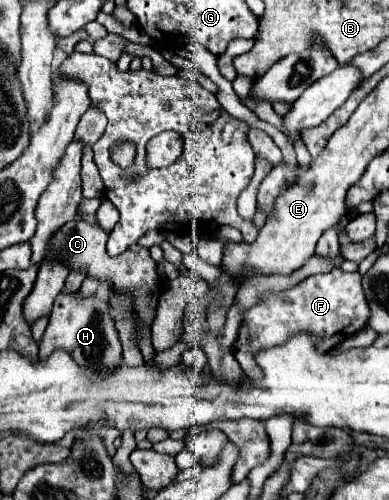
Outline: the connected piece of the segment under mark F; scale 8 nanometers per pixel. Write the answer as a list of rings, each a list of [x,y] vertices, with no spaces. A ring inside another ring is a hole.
[[[333,269],[329,273],[311,275],[289,291],[261,295],[257,305],[243,311],[239,335],[233,343],[233,355],[245,375],[261,377],[261,369],[253,361],[253,355],[257,351],[281,345],[293,333],[299,333],[303,329],[317,335],[321,339],[319,347],[329,351],[337,347],[337,337],[345,339],[357,333],[367,325],[367,321],[369,321],[369,305],[361,289],[361,275]]]

